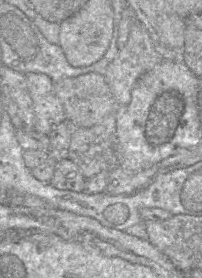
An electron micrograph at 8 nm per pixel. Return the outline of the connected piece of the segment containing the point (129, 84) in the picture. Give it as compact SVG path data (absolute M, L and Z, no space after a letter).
M134 16L125 46L107 66L105 79L117 106L128 105L139 78L164 58L156 51L146 28Z

